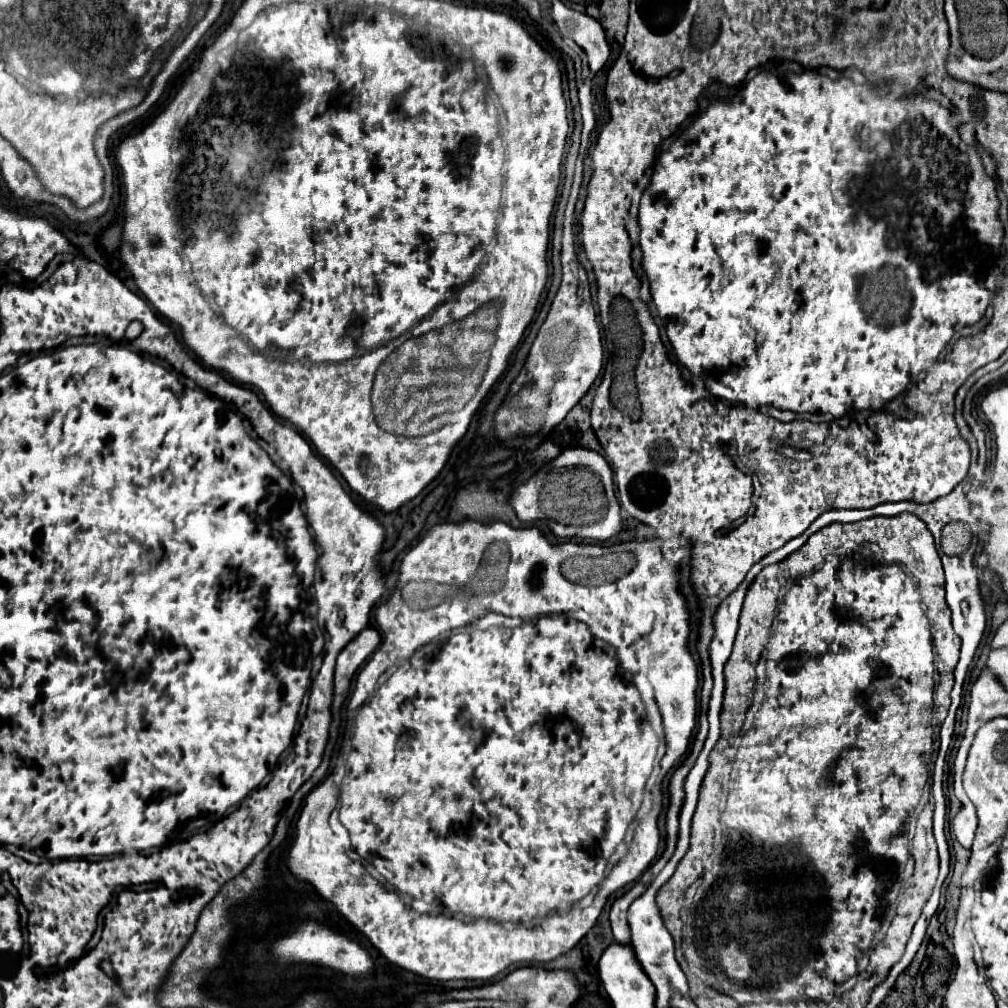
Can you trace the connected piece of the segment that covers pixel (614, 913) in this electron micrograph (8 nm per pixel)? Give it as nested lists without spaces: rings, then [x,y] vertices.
[[[632,887],[628,893],[624,893],[622,897],[618,897],[610,909],[610,927],[612,927],[612,935],[614,935],[614,943],[626,945],[630,931],[628,931],[628,907],[630,903],[636,899],[636,887]]]

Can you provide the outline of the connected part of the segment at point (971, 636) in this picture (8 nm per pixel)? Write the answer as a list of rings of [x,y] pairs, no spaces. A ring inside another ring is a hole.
[[[942,553],[942,567],[946,573],[946,603],[952,611],[952,625],[956,635],[962,639],[962,647],[960,647],[960,661],[954,669],[954,677],[966,677],[968,665],[974,657],[974,651],[982,639],[984,627],[986,627],[986,613],[984,613],[984,601],[980,597],[978,591],[978,571],[972,565],[972,559],[954,559],[954,557],[946,557]]]

